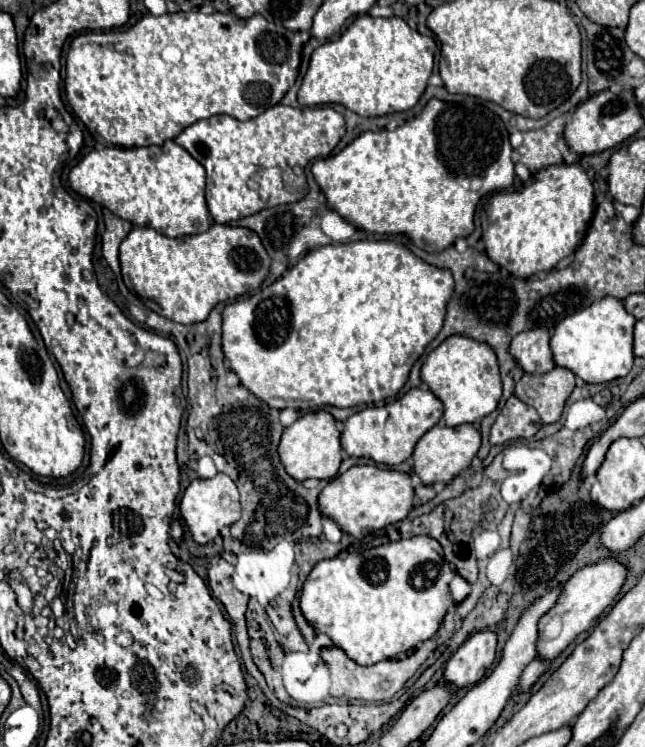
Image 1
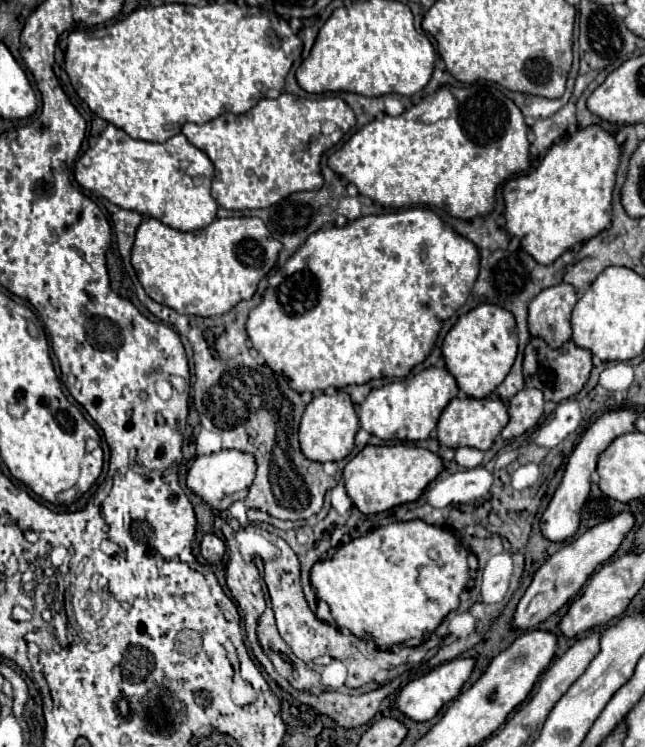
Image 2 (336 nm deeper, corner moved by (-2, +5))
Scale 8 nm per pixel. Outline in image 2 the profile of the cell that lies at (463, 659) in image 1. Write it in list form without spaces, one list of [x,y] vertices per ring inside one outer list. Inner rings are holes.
[[[452,659],[452,661],[448,661],[448,663],[438,665],[438,667],[432,669],[428,675],[410,681],[410,683],[398,693],[398,697],[396,697],[396,709],[402,711],[408,719],[414,719],[416,723],[426,723],[426,721],[430,721],[432,717],[436,717],[436,713],[442,709],[444,703],[452,701],[452,699],[460,693],[462,685],[464,685],[464,681],[470,677],[472,669],[474,669],[474,659]]]

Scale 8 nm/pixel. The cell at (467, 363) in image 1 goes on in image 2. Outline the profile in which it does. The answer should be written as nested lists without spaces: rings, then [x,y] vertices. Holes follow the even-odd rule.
[[[478,305],[476,309],[462,315],[456,325],[448,331],[442,343],[442,355],[446,359],[446,369],[456,377],[458,387],[468,397],[488,397],[508,375],[518,351],[516,321],[510,311],[498,305]]]

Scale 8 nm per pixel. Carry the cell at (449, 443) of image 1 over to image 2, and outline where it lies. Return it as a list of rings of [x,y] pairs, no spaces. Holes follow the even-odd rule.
[[[456,397],[452,399],[446,409],[442,411],[442,417],[438,421],[438,441],[446,447],[476,447],[480,451],[486,451],[492,447],[496,435],[508,425],[508,407],[502,399],[474,399],[474,397]]]

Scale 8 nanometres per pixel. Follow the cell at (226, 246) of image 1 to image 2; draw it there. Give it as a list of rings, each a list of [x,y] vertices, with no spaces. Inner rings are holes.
[[[230,217],[214,219],[208,227],[198,231],[176,231],[158,219],[144,219],[136,231],[132,247],[132,265],[144,287],[144,291],[162,305],[172,307],[178,313],[190,313],[200,317],[218,317],[230,311],[236,303],[250,299],[256,293],[258,281],[266,277],[278,259],[282,243],[276,241],[262,219],[258,217]]]

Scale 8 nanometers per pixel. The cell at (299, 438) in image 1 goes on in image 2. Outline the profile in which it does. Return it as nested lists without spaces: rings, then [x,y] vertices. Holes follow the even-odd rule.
[[[340,391],[336,395],[318,395],[314,397],[304,415],[302,415],[302,423],[300,423],[300,445],[302,445],[302,453],[318,463],[324,461],[340,461],[344,457],[350,455],[350,451],[354,449],[354,435],[358,431],[358,415],[356,409],[350,401],[350,395],[346,391]]]

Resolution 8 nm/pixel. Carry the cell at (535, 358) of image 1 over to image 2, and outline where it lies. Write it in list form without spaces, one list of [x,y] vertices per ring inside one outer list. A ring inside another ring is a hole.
[[[568,283],[544,289],[528,309],[530,333],[546,339],[550,347],[560,347],[562,343],[570,341],[570,313],[576,301],[576,289]]]

